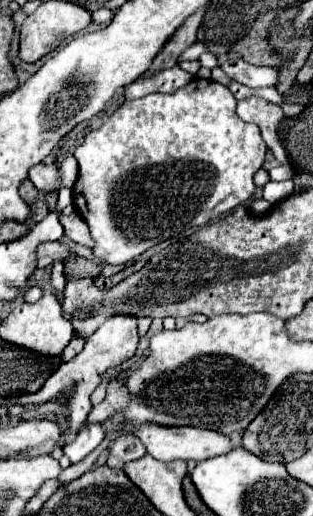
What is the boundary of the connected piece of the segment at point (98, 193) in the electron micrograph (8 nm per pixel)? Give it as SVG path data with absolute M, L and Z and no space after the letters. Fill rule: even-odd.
M193 79L189 85L185 85L183 89L179 89L177 93L155 93L155 95L147 95L143 99L135 99L135 101L125 101L99 129L91 131L85 135L85 141L75 149L75 159L79 161L79 177L77 183L73 187L73 205L77 207L79 215L85 219L85 223L89 225L91 237L95 241L93 247L93 255L107 265L123 265L135 257L139 257L143 251L147 251L149 247L175 237L191 227L199 227L199 225L207 225L213 217L217 217L217 213L225 213L231 211L239 205L243 205L245 201L251 199L255 185L253 185L253 175L257 173L257 169L261 169L263 161L265 161L265 153L267 147L261 139L259 127L253 123L243 123L237 113L235 113L235 103L237 99L233 97L233 93L211 79Z

